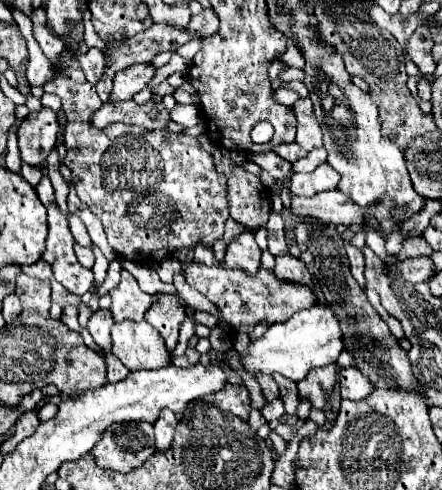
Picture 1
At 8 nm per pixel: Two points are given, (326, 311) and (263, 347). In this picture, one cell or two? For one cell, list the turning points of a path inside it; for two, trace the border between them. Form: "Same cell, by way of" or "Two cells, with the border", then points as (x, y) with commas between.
Same cell, by way of (316, 332)

